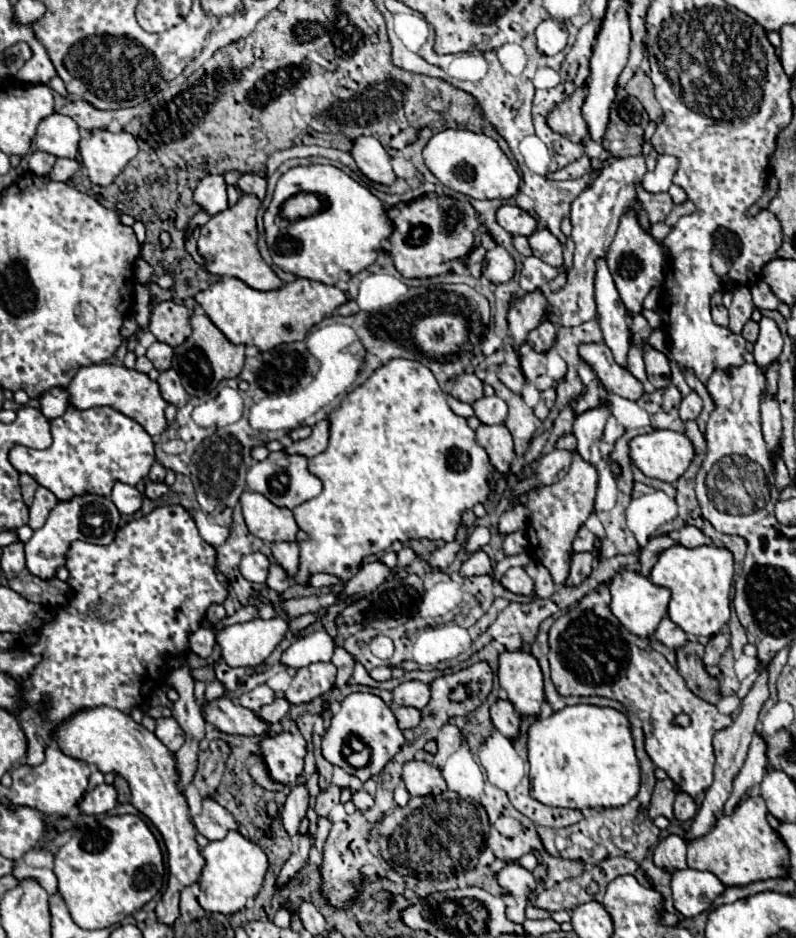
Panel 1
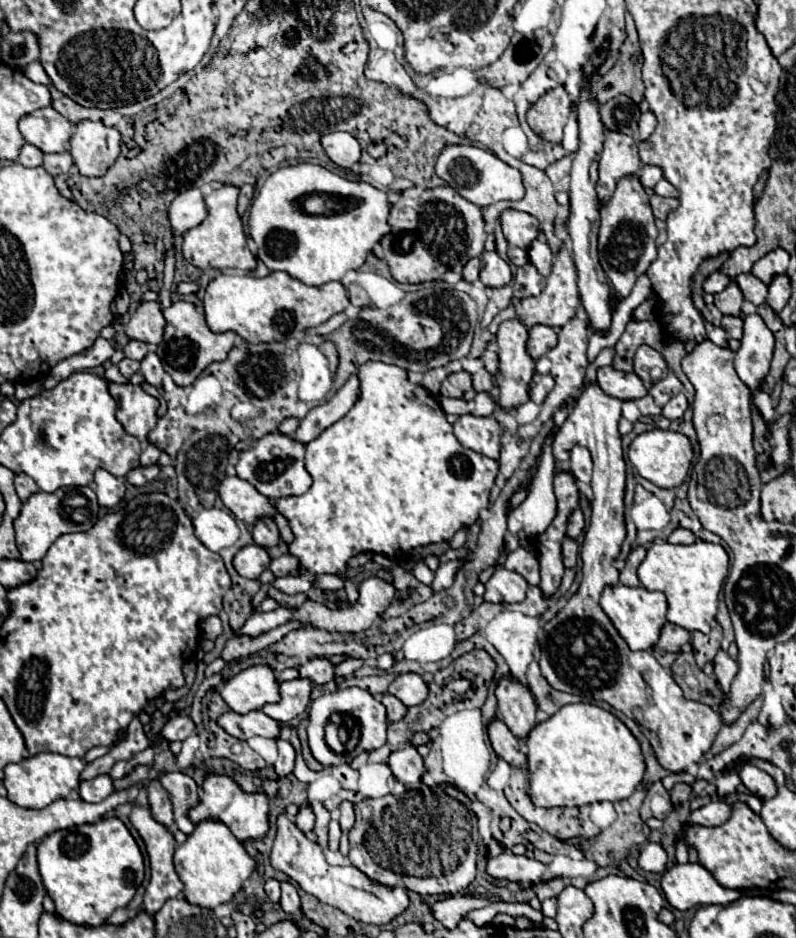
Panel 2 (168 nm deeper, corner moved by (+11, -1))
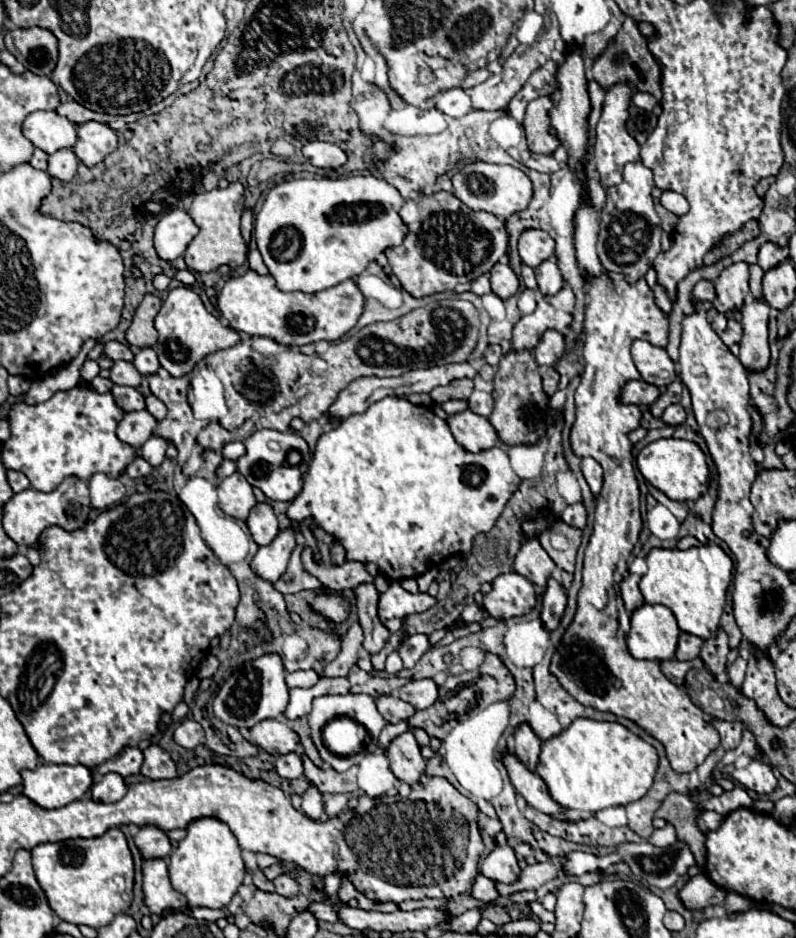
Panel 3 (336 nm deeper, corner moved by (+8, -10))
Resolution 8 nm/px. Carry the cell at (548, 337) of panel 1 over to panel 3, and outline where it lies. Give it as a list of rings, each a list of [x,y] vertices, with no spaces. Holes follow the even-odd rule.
[[[547,330],[541,336],[537,348],[533,350],[533,356],[535,356],[539,366],[553,366],[563,356],[563,352],[565,352],[563,334],[559,334],[555,330]]]

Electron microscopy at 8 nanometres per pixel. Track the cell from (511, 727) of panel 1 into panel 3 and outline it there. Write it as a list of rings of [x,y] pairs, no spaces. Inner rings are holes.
[[[509,750],[503,752],[503,764],[509,772],[511,784],[515,786],[515,790],[527,800],[527,804],[531,804],[533,808],[551,814],[555,818],[567,818],[565,812],[561,810],[561,806],[557,802],[553,802],[553,798],[547,792],[547,786],[543,784],[541,776],[531,772],[529,768],[523,766],[523,762]]]

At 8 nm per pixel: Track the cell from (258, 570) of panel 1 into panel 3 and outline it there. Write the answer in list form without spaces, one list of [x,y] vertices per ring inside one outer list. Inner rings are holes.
[[[281,530],[271,544],[261,546],[257,550],[257,554],[251,560],[251,570],[259,578],[275,584],[285,574],[293,548],[295,548],[295,532]]]

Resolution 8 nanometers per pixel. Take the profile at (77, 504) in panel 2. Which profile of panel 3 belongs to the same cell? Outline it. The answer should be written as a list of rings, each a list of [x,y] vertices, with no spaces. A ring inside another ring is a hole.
[[[69,476],[65,478],[57,490],[45,494],[45,492],[35,492],[31,488],[13,494],[13,498],[5,504],[5,514],[3,514],[3,528],[11,540],[15,540],[21,548],[33,548],[39,550],[41,542],[39,536],[45,528],[59,526],[67,532],[73,532],[77,528],[83,528],[83,524],[89,522],[89,512],[91,512],[91,502],[89,502],[89,488],[83,480]]]

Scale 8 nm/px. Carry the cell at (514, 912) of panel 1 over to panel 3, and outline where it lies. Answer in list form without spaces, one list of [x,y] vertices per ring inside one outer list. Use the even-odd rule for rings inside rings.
[[[497,846],[483,862],[481,874],[499,884],[513,884],[521,876],[521,868],[517,864],[515,852],[511,846]]]

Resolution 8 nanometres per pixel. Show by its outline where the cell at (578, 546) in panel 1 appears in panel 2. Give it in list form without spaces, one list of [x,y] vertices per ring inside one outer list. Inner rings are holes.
[[[576,507],[570,513],[570,517],[568,517],[568,535],[574,537],[574,539],[578,539],[580,533],[582,533],[582,529],[584,529],[584,515],[582,515],[580,507]]]

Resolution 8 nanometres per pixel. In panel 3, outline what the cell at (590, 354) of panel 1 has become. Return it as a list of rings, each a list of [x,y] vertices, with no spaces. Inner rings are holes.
[[[643,380],[627,382],[619,396],[623,404],[635,404],[635,406],[651,406],[657,398],[659,398],[659,388]]]

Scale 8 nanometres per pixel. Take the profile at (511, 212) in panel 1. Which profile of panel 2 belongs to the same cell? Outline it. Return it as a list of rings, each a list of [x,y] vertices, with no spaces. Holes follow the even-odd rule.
[[[508,209],[502,213],[500,221],[502,221],[502,231],[504,231],[508,243],[516,245],[520,249],[528,249],[530,243],[540,233],[540,221],[524,211]]]

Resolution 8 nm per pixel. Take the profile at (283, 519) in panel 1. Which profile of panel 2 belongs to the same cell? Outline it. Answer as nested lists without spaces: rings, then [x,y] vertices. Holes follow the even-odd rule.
[[[228,475],[218,487],[218,495],[222,503],[248,527],[260,519],[260,517],[274,517],[274,507],[268,503],[268,499],[256,491],[248,481]]]

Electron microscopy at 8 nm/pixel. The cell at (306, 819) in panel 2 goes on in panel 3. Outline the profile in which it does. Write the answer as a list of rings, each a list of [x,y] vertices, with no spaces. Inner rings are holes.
[[[309,786],[309,790],[303,794],[303,812],[305,816],[311,816],[311,820],[319,820],[323,814],[321,794],[315,786]]]

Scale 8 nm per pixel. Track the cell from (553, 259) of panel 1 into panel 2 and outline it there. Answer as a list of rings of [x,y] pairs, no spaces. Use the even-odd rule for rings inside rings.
[[[536,239],[536,241],[530,245],[530,249],[528,249],[528,257],[530,257],[530,263],[538,269],[540,275],[544,275],[544,277],[550,275],[554,255],[552,255],[548,243],[542,243],[542,241]]]

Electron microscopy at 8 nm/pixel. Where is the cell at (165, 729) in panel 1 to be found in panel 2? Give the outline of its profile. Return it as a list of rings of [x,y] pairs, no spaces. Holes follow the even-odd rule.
[[[176,713],[166,721],[166,725],[160,731],[160,735],[168,741],[184,741],[194,733],[196,733],[194,721],[186,715],[176,715]]]

